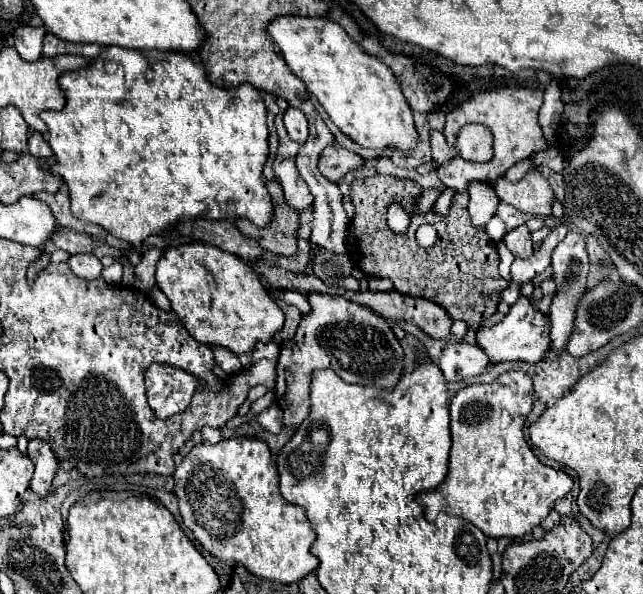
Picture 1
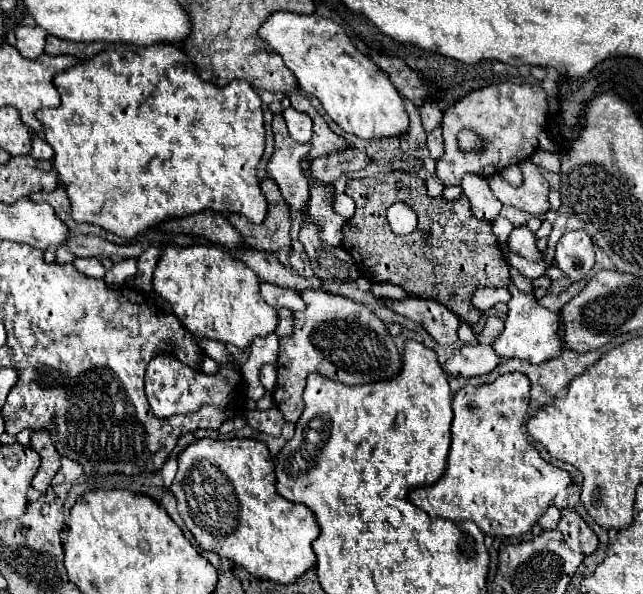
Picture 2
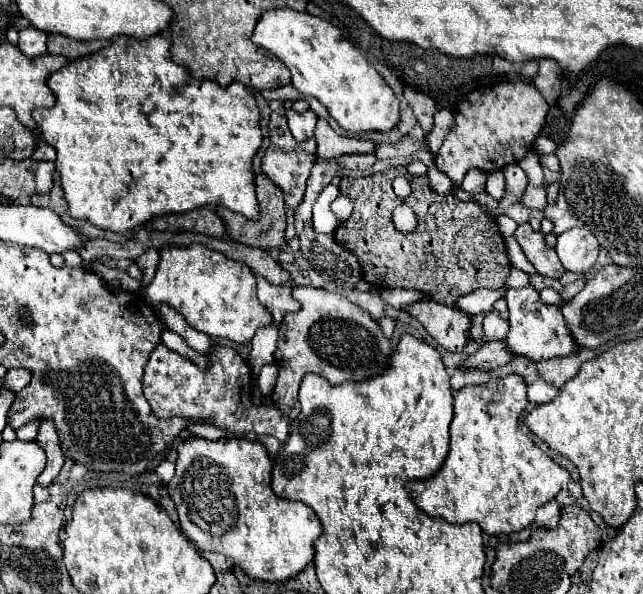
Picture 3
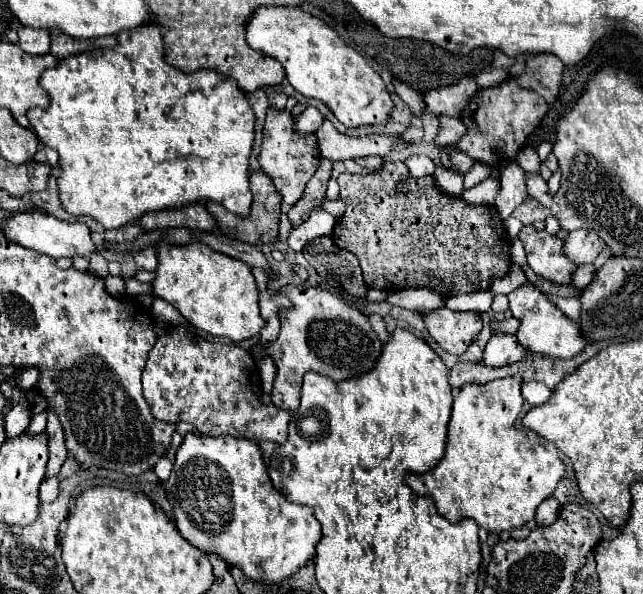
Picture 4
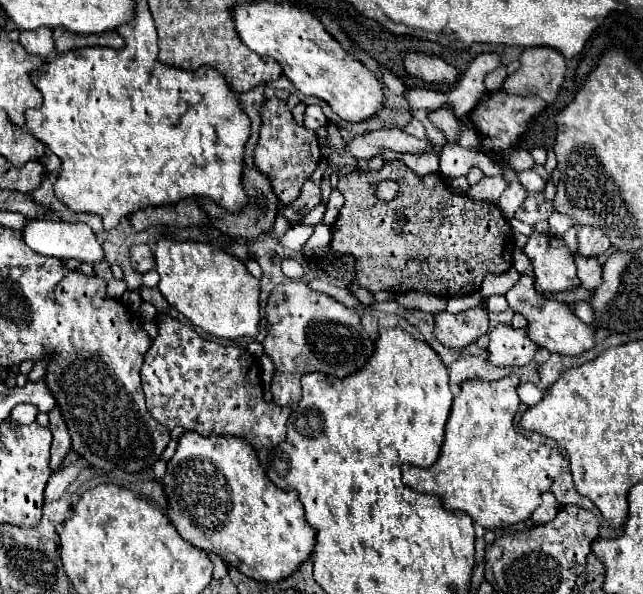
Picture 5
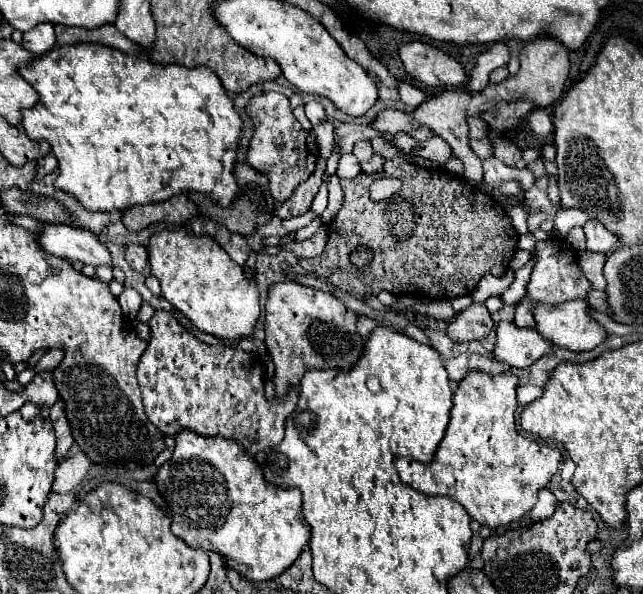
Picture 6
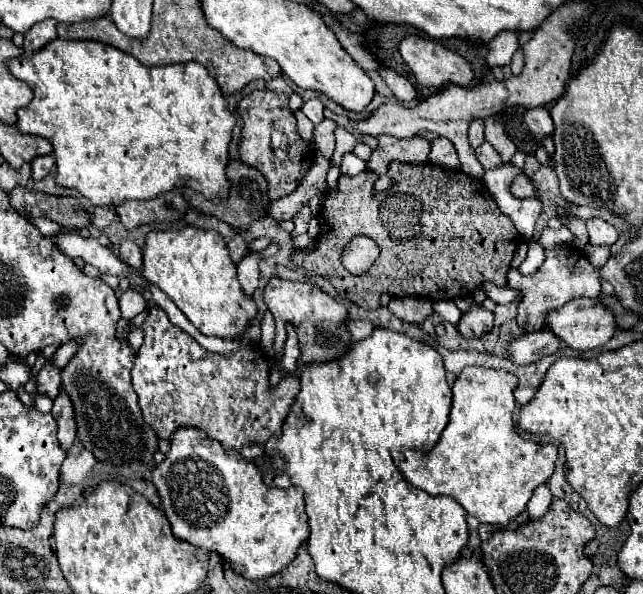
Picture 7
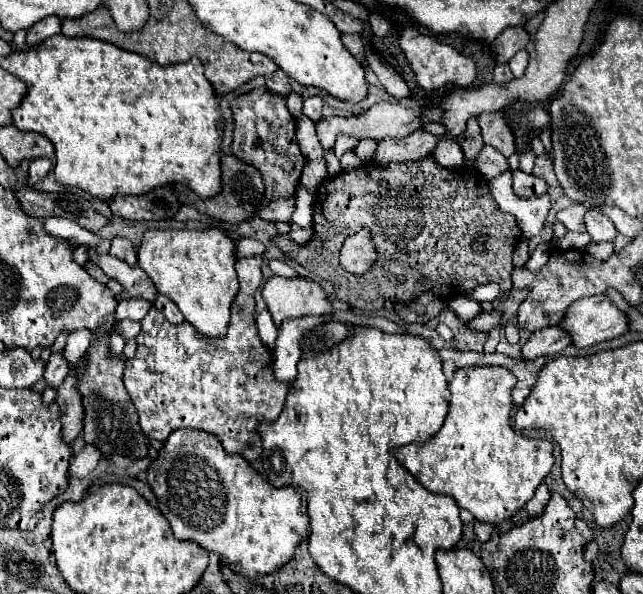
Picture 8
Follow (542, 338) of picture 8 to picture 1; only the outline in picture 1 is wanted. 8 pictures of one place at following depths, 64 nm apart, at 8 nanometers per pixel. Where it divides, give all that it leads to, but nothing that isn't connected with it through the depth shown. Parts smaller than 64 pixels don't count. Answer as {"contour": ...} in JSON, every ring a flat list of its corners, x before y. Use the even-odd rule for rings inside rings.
{"contour":[[468,342,450,344,438,360,438,368,442,370,448,382,484,374,488,366,490,366,490,360,486,352,478,348,478,344,468,344]]}

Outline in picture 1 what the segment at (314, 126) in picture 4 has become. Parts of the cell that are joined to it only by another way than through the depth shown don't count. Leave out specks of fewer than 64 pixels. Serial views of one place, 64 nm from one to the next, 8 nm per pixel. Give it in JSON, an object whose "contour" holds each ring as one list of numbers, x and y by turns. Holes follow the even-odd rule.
{"contour":[[288,108,284,112,284,126,288,130,288,136,300,144,304,144,304,140,308,138,308,120,306,116,296,110,296,108]]}

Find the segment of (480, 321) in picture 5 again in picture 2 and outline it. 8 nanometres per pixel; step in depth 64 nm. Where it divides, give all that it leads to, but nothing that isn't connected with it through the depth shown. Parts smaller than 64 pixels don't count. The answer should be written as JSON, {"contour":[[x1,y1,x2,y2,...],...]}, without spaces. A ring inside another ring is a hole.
{"contour":[[410,296,402,302,384,300,394,312,416,320,424,326,424,330,442,346,456,346,458,344,458,326,462,324,460,316,448,312,444,304,436,304,436,300,424,300]]}

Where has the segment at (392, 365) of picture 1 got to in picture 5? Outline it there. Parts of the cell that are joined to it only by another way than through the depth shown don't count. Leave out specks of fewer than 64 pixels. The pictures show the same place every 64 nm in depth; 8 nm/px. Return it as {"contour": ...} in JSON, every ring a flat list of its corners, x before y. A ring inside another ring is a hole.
{"contour":[[288,280,272,290,266,304,266,320,268,332,262,346,276,366,272,394,278,406,298,404,302,396,300,378,306,372,324,372,344,378,360,370,374,350,374,340,362,330,356,310,312,290,302,280]]}

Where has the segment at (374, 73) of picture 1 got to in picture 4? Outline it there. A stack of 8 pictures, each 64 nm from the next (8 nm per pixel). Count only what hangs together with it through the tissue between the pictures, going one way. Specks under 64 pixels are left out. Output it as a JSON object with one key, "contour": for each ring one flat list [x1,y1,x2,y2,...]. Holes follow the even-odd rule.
{"contour":[[260,6,246,20,244,28,246,28,244,30,246,42,250,48,278,60,284,66,286,78,294,86,294,90,306,98,322,100,344,126,382,124,388,118,392,110,392,100,382,78,366,64,366,60,356,50,348,50,348,46,340,40,340,36,330,26,326,26,320,18,310,16,308,12,292,6]]}

